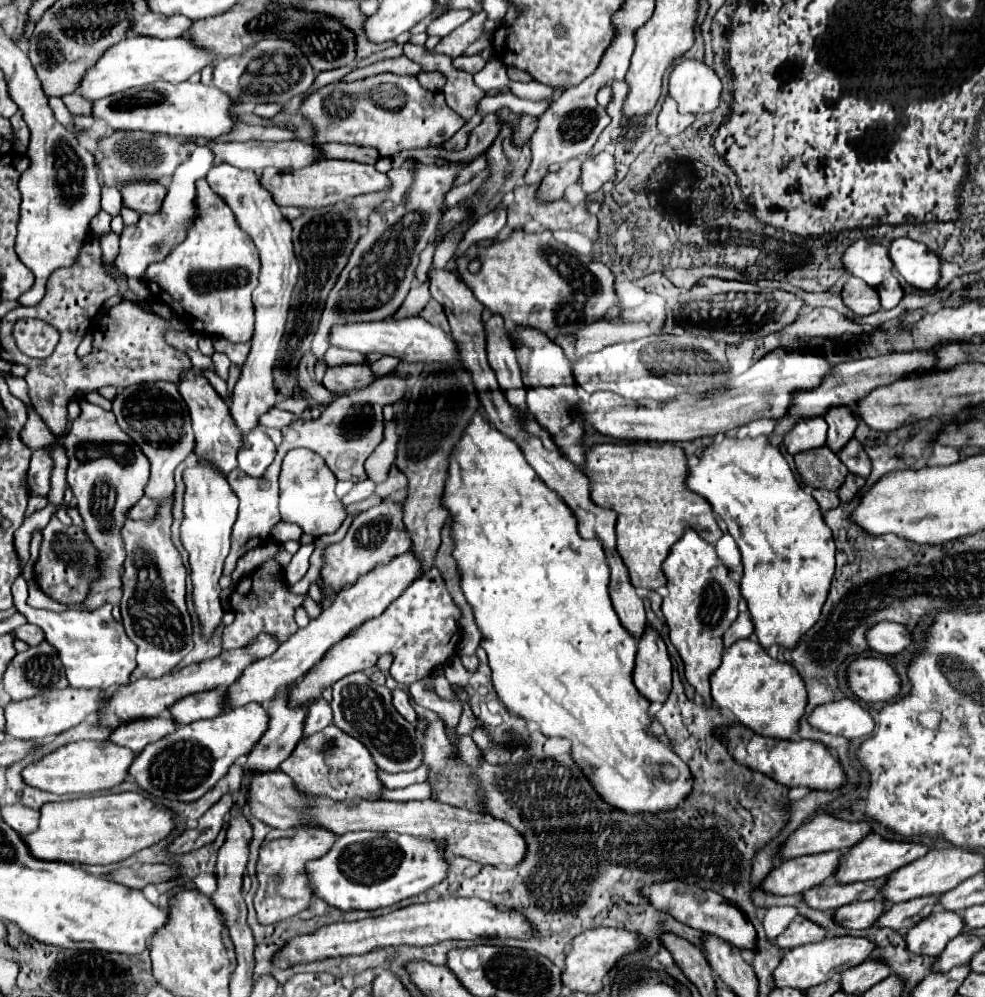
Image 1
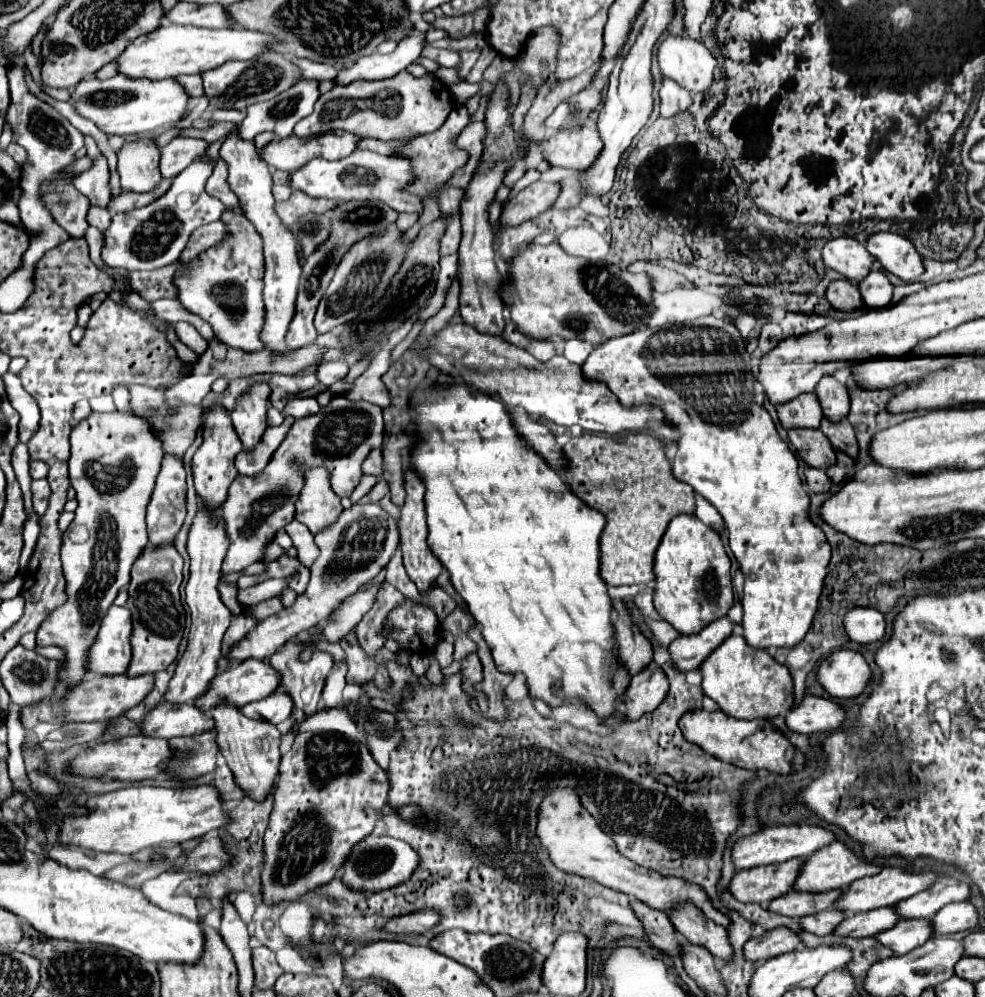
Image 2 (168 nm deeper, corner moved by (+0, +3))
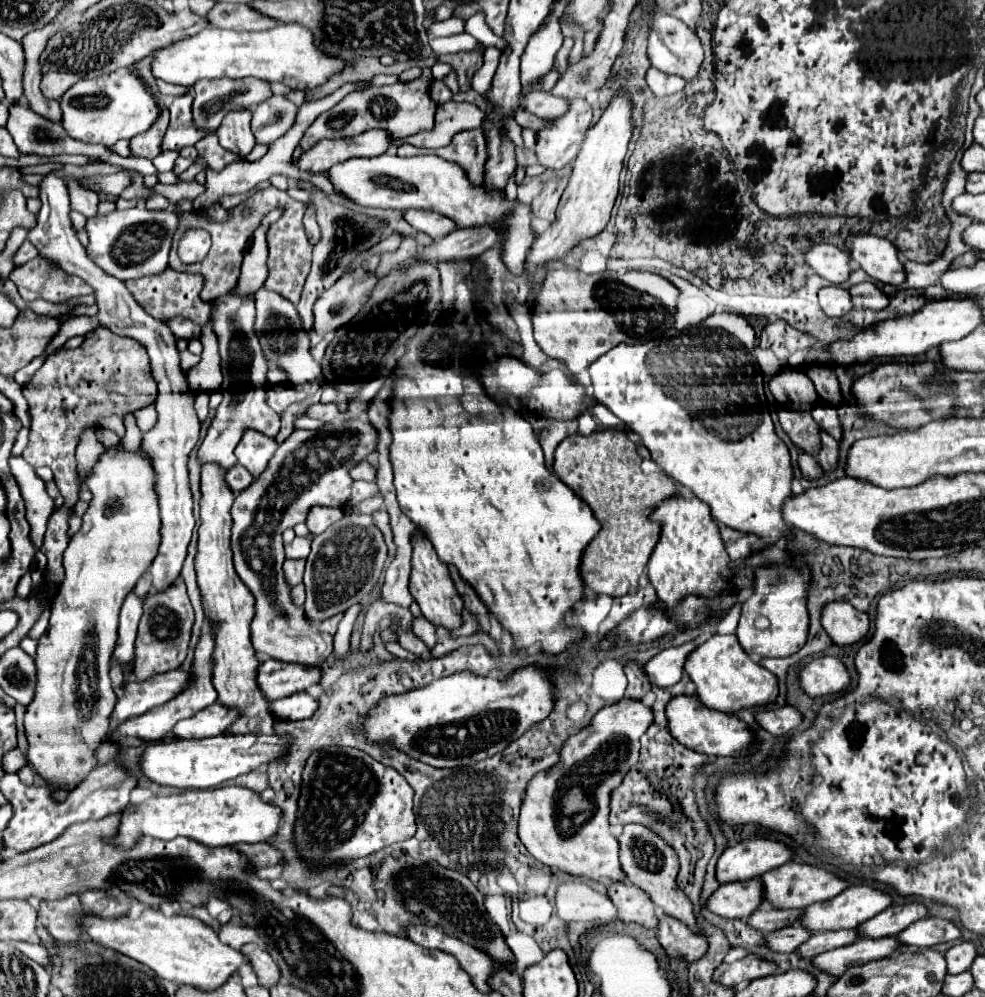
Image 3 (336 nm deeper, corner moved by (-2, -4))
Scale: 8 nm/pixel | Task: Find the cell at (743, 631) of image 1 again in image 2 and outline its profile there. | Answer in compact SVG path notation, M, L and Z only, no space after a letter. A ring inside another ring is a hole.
M728 617L716 619L712 621L708 627L704 627L698 635L690 635L690 637L676 637L668 651L672 657L672 663L680 669L680 671L690 671L690 669L698 669L702 665L702 661L726 639L730 637L730 633L734 631L734 621L730 621Z

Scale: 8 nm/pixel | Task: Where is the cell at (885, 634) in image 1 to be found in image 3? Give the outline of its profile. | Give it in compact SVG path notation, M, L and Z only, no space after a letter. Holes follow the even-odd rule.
M828 602L822 608L820 624L838 646L860 642L868 634L868 614L848 602Z

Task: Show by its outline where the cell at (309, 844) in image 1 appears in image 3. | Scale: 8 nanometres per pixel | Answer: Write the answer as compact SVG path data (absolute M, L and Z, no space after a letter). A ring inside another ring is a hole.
M334 744L324 746L308 758L302 774L294 842L304 858L318 864L374 854L388 844L404 842L414 836L412 796L414 792L404 776L366 752Z

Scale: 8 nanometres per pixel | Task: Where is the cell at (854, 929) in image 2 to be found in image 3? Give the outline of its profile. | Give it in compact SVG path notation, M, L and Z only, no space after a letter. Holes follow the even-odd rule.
M848 930L848 932L816 932L796 952L802 958L814 958L816 954L822 954L822 952L852 944L856 940L858 940L858 932L856 930Z

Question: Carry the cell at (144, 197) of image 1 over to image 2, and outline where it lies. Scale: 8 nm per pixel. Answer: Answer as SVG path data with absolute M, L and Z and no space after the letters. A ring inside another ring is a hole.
M140 139L134 143L126 143L122 151L118 153L118 175L120 175L120 185L122 191L134 191L134 193L148 193L158 187L162 181L160 169L160 151L152 145L152 139Z

